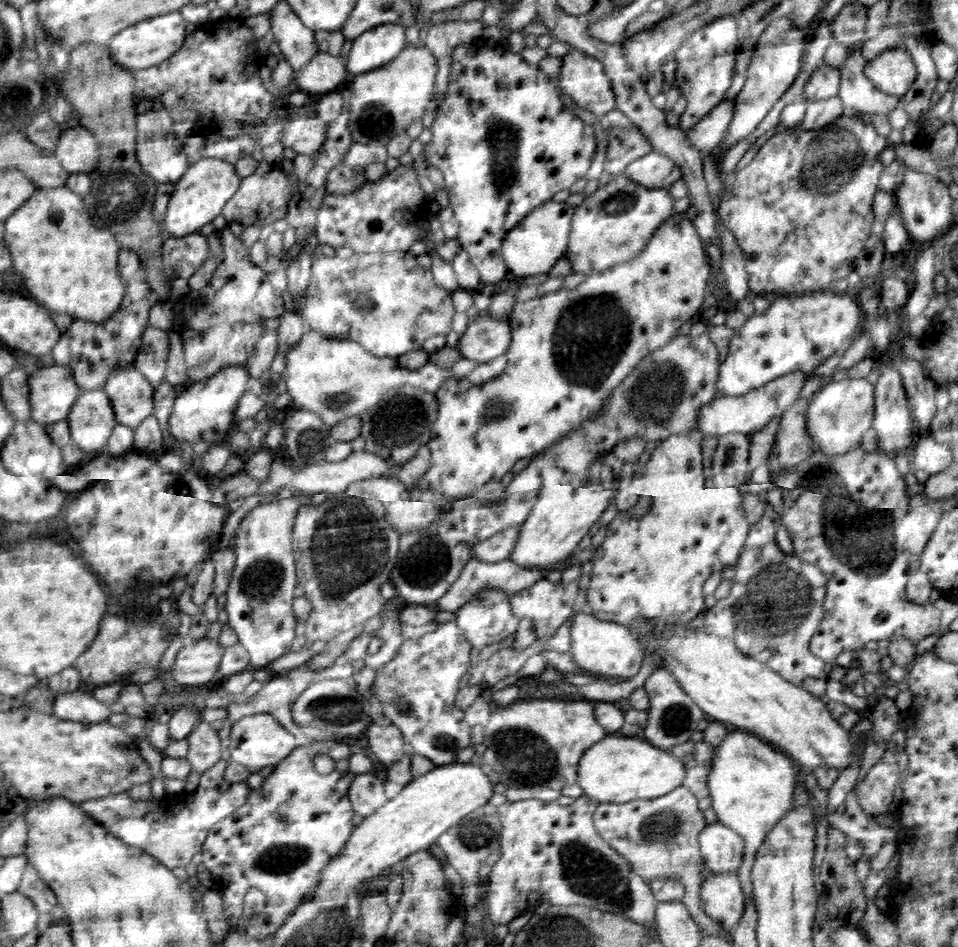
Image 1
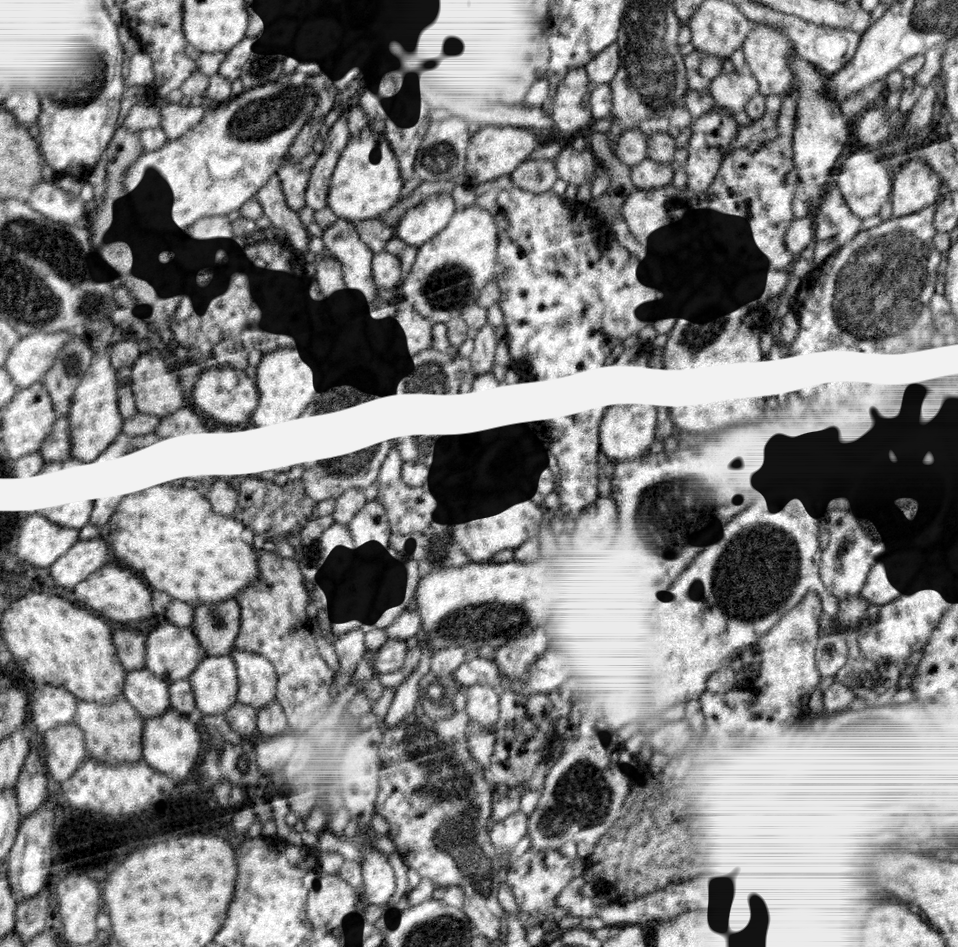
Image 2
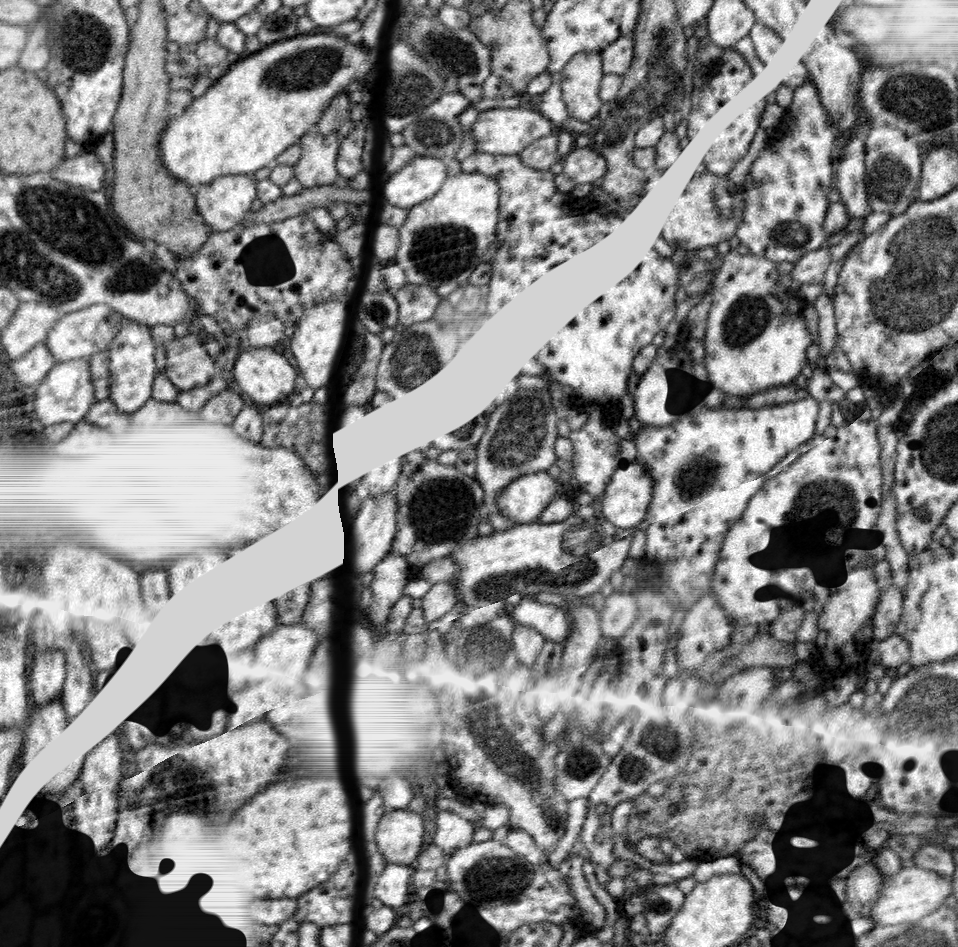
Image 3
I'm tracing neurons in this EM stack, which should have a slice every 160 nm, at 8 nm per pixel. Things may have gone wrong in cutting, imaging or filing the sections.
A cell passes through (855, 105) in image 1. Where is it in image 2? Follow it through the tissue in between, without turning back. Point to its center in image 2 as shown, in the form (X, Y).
(949, 215)

